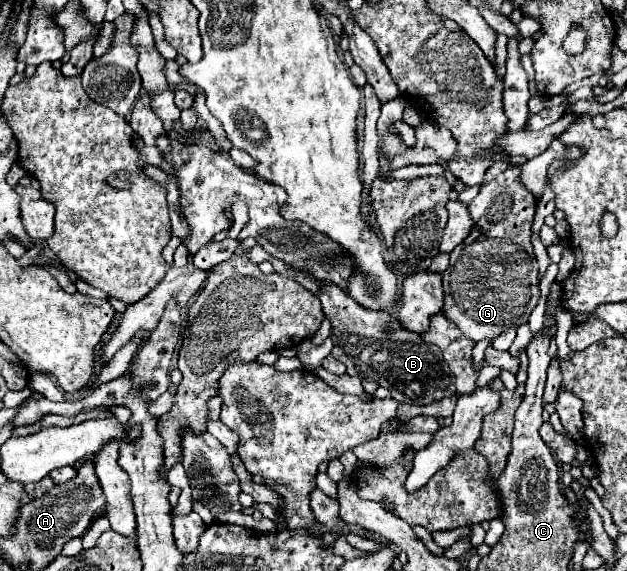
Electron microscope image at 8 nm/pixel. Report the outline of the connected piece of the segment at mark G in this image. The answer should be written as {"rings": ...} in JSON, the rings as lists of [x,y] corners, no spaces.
{"rings":[[[512,167],[496,175],[492,181],[480,185],[480,193],[470,203],[470,215],[476,221],[472,233],[464,243],[454,247],[450,255],[450,265],[442,273],[444,285],[444,313],[450,321],[454,321],[466,337],[472,341],[494,339],[508,327],[520,327],[528,321],[532,309],[540,299],[538,289],[538,261],[534,257],[530,227],[536,213],[536,199],[526,189],[520,179],[520,167]]]}

